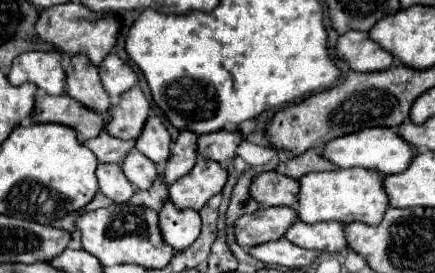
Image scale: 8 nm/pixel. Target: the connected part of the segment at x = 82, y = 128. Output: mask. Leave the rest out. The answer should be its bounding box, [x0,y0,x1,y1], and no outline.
[34,90,108,142]

